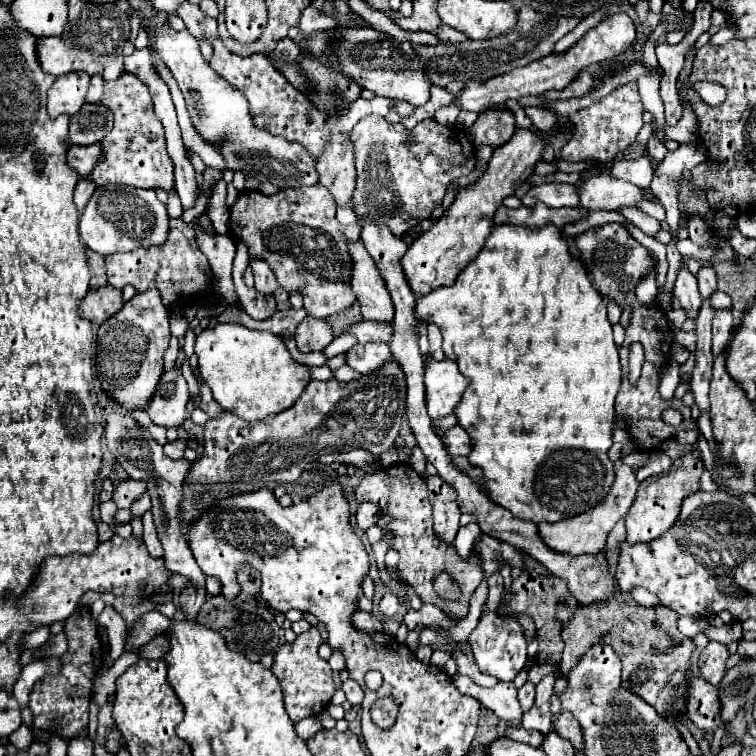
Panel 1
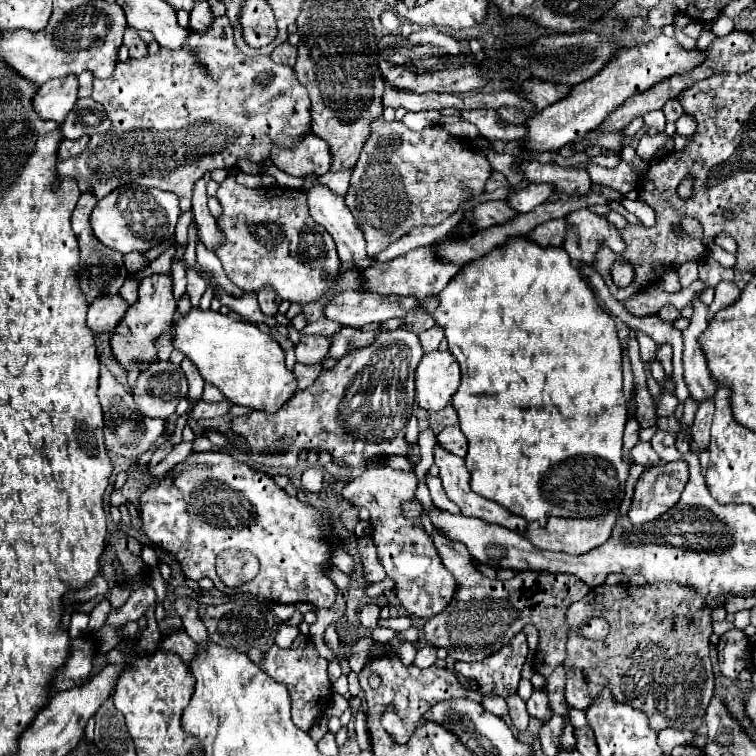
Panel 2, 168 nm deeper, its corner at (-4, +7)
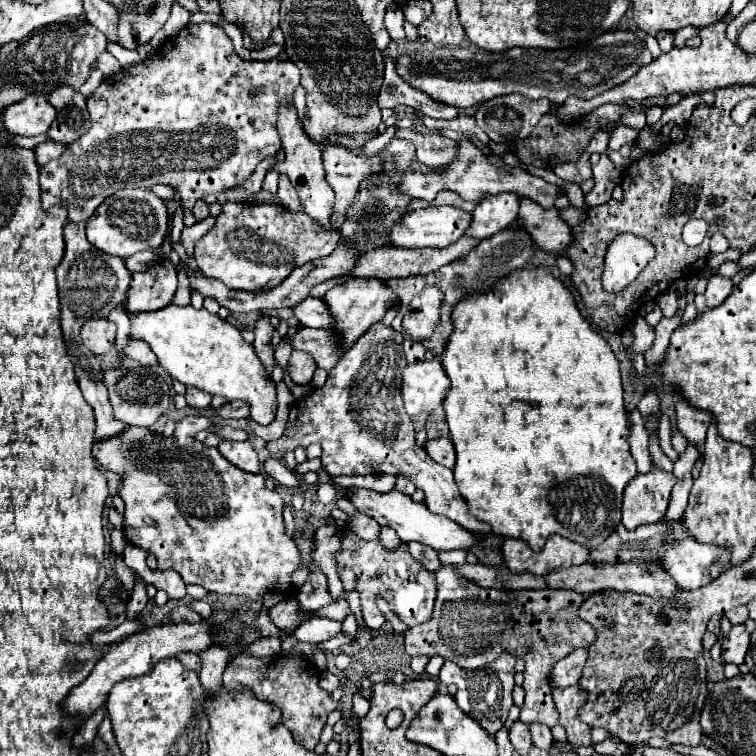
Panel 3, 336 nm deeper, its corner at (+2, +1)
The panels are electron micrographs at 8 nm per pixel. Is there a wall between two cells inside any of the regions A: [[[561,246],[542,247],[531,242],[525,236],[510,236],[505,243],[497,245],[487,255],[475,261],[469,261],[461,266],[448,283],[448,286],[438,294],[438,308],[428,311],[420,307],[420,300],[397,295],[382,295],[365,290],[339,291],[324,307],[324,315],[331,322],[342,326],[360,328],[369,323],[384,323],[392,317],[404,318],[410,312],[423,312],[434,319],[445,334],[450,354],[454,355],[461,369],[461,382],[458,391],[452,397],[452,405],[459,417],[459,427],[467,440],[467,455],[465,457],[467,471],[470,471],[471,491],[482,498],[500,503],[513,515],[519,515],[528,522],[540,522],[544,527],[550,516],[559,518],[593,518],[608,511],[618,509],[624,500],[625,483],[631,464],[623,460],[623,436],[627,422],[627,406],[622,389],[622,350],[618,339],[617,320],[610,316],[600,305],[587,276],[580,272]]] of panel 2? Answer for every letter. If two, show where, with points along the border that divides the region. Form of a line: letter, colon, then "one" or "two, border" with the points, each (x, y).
A: one

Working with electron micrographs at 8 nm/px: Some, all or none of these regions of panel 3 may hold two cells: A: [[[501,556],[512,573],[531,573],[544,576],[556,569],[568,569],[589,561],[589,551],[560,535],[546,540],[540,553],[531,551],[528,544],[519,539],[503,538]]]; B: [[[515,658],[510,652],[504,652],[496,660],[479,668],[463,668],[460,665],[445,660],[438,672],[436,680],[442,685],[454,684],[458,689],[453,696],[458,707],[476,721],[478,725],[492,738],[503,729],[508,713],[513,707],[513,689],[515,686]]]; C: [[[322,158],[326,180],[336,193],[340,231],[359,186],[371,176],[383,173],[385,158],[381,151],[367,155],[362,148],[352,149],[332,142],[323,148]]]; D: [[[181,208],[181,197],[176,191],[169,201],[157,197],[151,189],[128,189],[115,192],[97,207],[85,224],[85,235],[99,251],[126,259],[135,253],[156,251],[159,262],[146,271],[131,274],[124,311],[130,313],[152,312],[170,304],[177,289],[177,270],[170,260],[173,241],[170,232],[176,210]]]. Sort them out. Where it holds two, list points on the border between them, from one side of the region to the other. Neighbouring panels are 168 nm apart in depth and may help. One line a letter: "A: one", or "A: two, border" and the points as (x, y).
A: one
B: one
C: one
D: two, border (165, 201), (168, 215), (166, 231), (163, 240), (154, 250)

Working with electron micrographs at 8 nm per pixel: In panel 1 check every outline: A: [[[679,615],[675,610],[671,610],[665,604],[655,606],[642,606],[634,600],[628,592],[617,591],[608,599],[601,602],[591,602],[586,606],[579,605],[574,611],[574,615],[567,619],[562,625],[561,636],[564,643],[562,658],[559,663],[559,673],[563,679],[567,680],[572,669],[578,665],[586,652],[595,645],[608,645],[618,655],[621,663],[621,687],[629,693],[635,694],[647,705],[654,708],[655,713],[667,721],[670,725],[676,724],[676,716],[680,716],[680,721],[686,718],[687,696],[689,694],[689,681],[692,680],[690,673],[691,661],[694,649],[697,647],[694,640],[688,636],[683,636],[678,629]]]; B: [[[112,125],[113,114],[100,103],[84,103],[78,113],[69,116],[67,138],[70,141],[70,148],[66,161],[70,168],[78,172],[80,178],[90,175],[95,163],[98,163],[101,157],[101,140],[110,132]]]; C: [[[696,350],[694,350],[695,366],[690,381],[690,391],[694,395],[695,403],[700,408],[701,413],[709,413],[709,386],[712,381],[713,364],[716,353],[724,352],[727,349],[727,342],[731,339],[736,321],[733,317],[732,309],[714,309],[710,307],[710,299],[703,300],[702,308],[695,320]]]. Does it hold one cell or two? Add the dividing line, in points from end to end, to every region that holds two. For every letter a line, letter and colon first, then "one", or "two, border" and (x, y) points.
A: one
B: two, border (100, 143), (85, 145), (70, 145)
C: two, border (715, 309), (711, 319), (710, 330), (712, 337), (711, 348), (716, 352)

